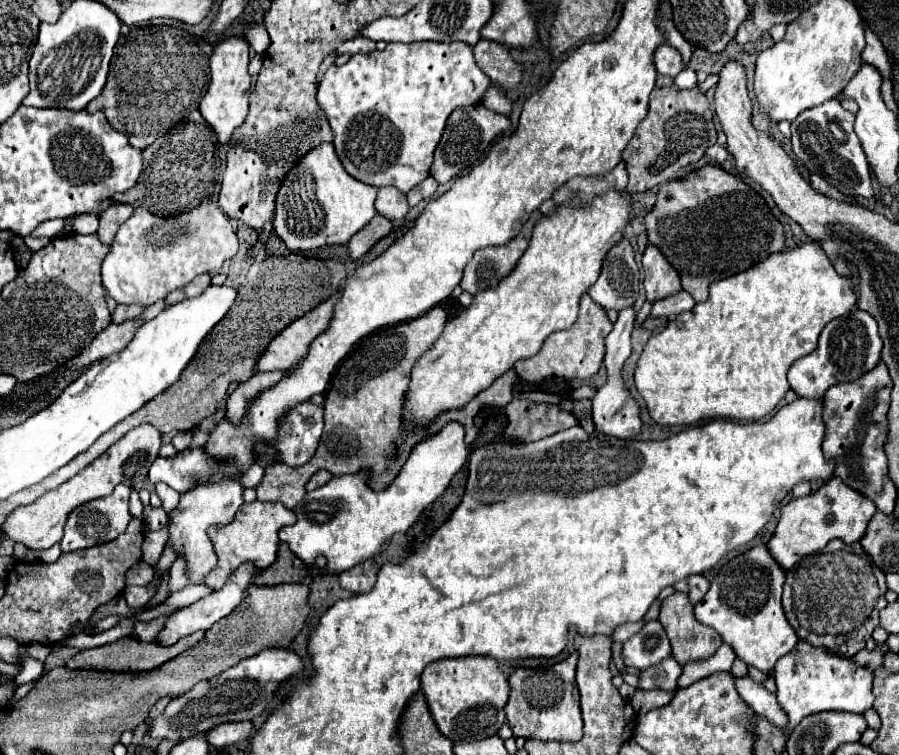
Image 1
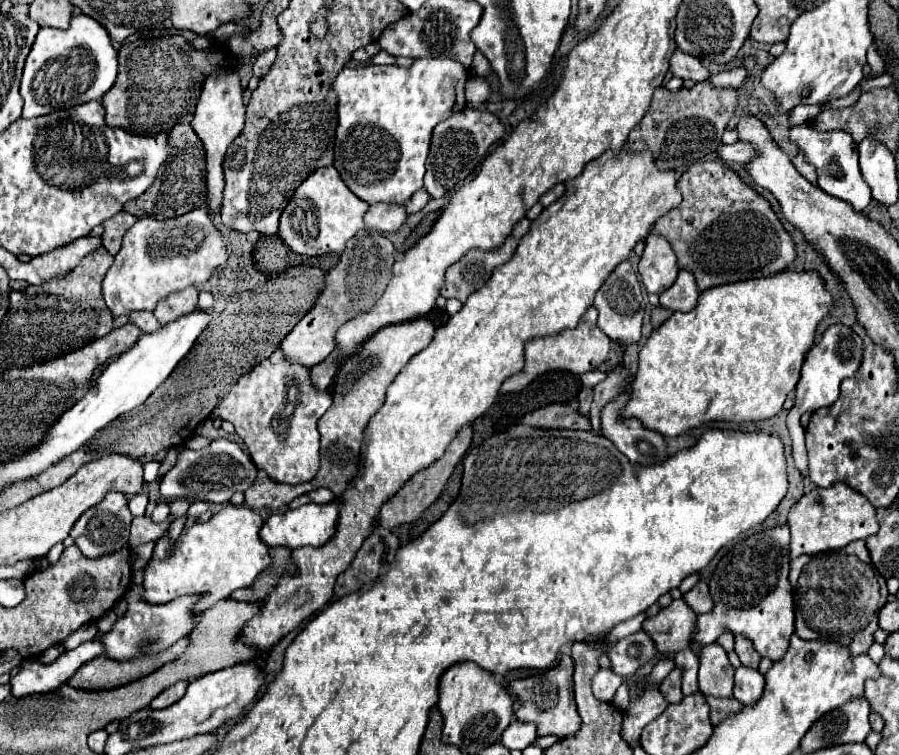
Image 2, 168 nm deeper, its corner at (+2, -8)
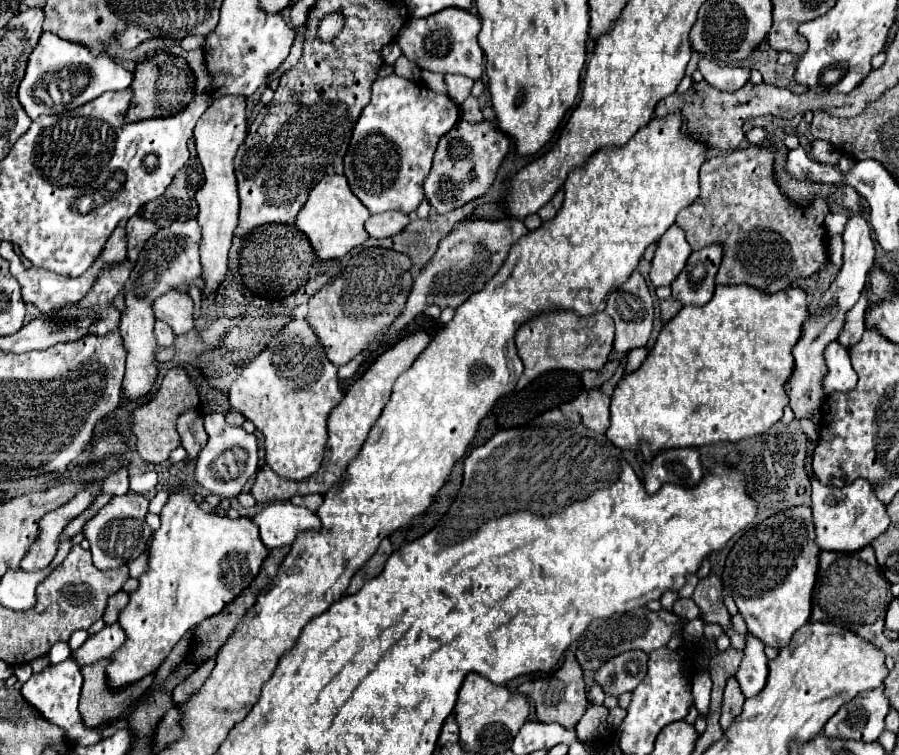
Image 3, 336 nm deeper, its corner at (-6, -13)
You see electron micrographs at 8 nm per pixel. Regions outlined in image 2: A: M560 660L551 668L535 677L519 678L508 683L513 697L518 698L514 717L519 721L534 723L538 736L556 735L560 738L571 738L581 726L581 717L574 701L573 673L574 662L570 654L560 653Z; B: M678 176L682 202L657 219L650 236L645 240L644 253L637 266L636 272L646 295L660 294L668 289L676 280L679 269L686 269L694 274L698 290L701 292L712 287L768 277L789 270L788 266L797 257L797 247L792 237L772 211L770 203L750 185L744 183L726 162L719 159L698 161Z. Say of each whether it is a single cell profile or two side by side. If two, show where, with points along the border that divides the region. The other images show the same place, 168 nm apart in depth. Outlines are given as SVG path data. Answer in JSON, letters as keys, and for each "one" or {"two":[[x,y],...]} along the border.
{"A":"one","B":{"two":[[651,234],[660,235],[669,242],[679,268]]}}

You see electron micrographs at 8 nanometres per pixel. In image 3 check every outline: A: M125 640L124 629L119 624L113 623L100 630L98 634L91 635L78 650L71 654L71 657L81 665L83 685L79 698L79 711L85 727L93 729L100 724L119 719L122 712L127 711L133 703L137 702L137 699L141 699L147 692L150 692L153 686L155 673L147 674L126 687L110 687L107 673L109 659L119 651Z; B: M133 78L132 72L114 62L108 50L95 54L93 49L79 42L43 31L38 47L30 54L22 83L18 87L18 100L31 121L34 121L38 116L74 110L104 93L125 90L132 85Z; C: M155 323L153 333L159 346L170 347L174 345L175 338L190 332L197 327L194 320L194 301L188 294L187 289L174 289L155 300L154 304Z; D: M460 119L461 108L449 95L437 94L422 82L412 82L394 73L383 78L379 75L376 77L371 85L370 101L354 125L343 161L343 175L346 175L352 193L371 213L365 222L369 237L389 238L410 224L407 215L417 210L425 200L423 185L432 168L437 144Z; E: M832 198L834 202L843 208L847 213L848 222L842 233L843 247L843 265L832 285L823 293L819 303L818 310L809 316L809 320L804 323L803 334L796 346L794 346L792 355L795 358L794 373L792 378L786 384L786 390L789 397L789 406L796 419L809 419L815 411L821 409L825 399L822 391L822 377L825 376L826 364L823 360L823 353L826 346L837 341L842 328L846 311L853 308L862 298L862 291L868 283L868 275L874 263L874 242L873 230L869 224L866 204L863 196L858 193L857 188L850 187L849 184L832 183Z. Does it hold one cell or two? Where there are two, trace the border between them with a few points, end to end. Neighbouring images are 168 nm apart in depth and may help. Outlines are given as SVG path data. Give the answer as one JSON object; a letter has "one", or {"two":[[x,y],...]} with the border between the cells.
{"A":{"two":[[108,659],[100,659],[81,667]]},"B":"one","C":{"two":[[156,319],[161,319],[173,331],[175,337]]},"D":{"two":[[371,215],[386,210],[398,210],[406,215]]},"E":"one"}

